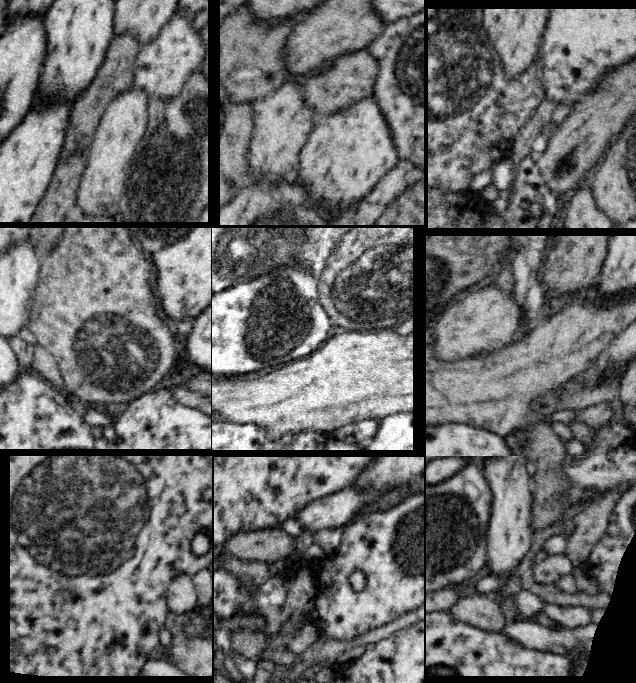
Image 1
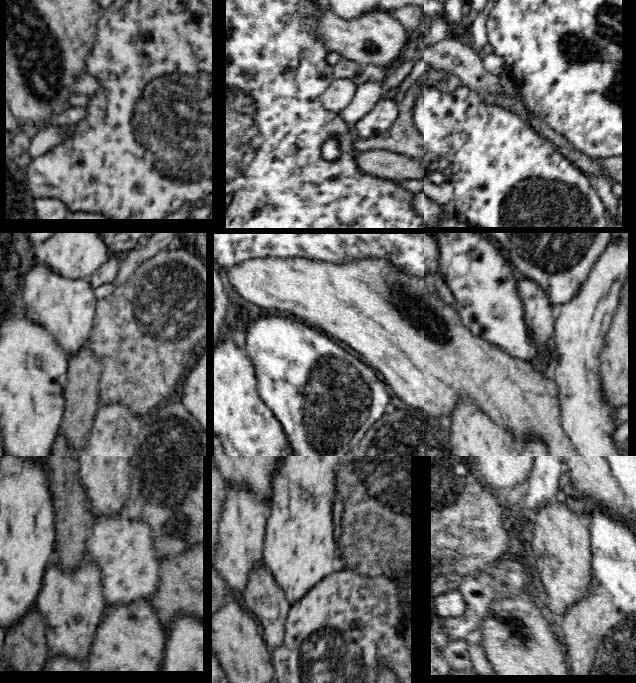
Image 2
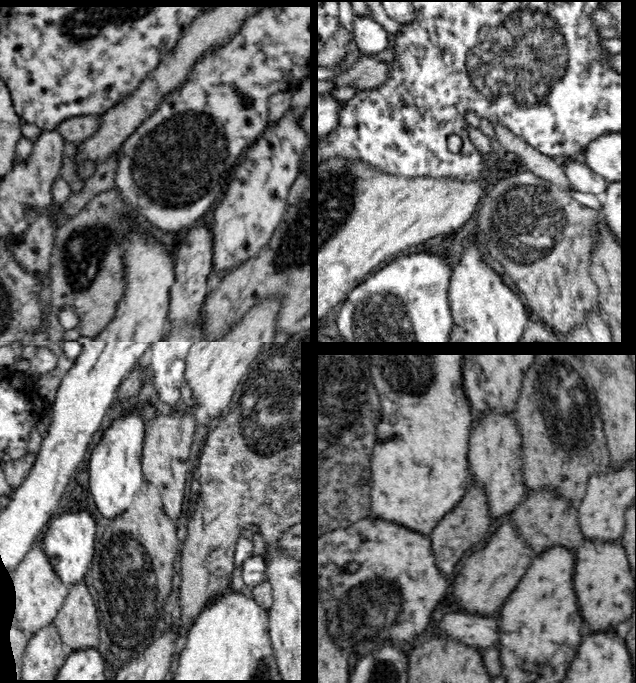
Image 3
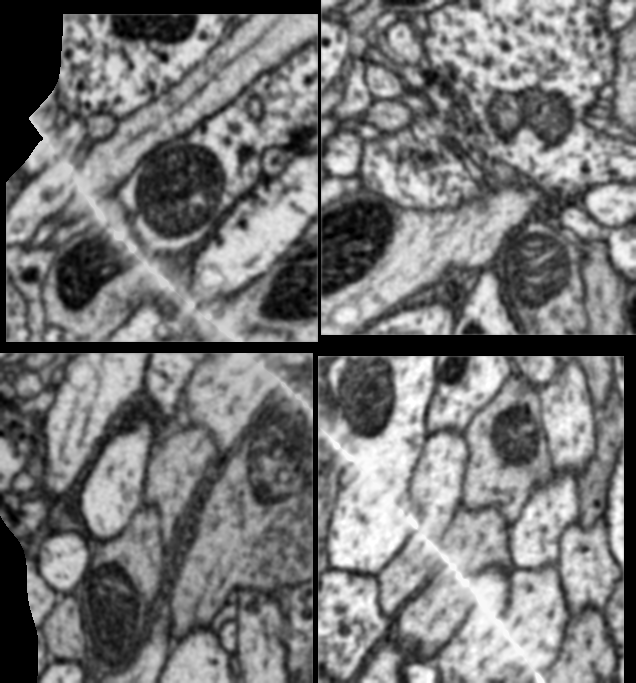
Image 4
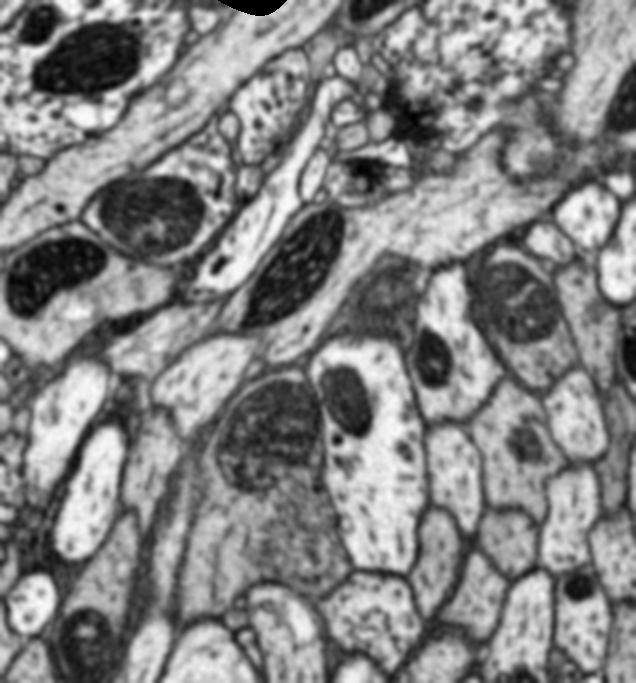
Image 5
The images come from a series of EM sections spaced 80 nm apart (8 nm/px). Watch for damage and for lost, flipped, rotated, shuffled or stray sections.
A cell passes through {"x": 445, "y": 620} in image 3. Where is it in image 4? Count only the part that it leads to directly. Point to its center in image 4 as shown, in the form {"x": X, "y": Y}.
{"x": 423, "y": 681}

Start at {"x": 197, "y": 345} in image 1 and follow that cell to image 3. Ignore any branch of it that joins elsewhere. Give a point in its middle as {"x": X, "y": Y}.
{"x": 397, "y": 323}

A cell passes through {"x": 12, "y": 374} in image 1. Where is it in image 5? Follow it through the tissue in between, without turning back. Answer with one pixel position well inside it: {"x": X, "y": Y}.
{"x": 588, "y": 213}

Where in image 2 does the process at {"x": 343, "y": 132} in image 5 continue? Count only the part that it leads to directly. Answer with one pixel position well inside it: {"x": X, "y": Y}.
{"x": 384, "y": 164}

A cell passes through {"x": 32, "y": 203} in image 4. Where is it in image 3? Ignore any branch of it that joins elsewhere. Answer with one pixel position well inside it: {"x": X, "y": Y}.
{"x": 29, "y": 185}

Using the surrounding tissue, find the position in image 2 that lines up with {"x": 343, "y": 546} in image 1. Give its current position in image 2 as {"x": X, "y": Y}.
{"x": 463, "y": 189}

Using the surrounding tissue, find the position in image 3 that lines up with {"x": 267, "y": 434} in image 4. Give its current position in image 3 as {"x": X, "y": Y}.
{"x": 261, "y": 384}

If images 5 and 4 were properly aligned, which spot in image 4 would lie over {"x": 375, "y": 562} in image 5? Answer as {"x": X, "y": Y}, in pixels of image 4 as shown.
{"x": 354, "y": 556}

